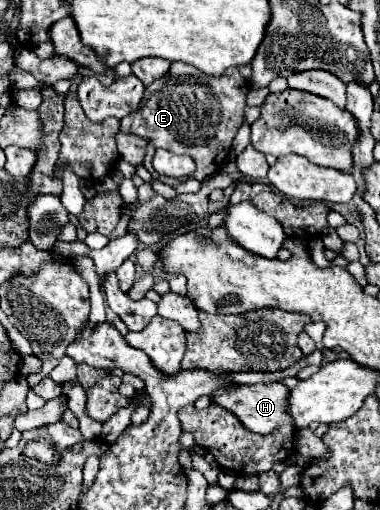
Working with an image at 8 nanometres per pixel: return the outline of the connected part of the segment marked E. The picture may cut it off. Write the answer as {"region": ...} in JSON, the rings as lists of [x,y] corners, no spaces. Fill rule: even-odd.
{"region":[[[173,62],[169,72],[145,88],[143,106],[135,114],[121,120],[121,132],[135,134],[149,140],[149,158],[157,148],[165,148],[173,154],[187,154],[195,160],[197,172],[193,178],[205,180],[221,170],[237,128],[243,122],[245,94],[249,86],[239,68],[229,68],[227,74],[213,78],[189,68],[189,64]]]}

